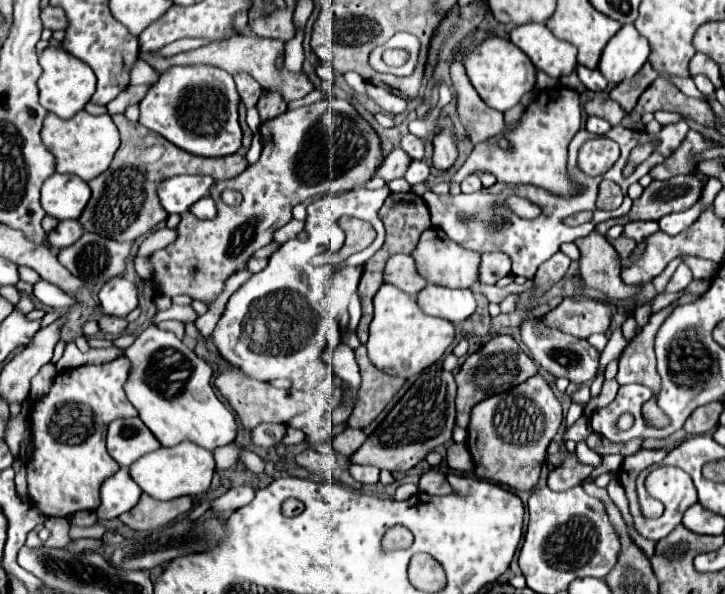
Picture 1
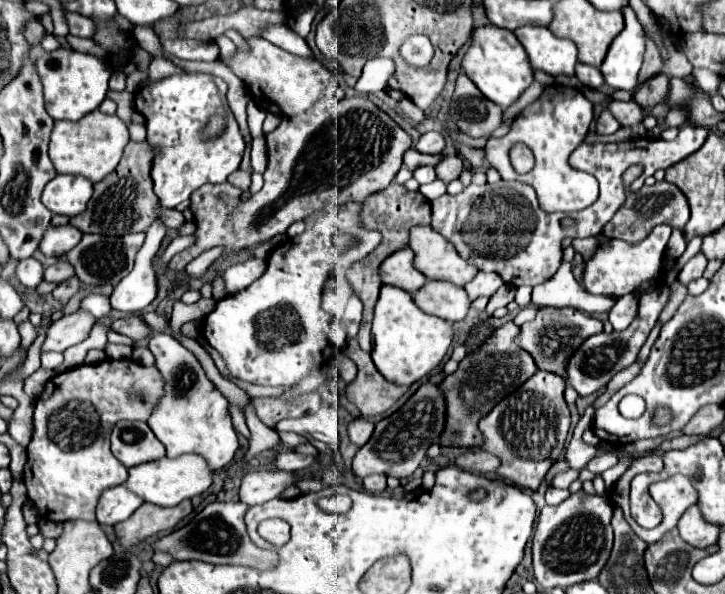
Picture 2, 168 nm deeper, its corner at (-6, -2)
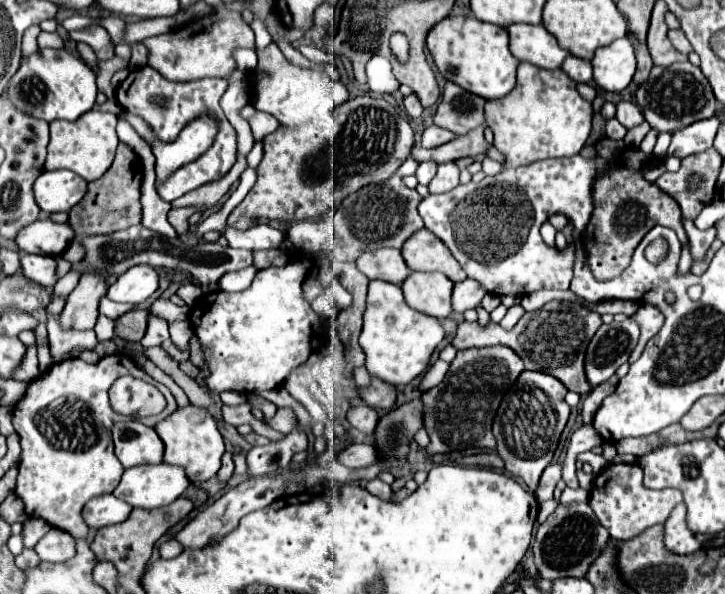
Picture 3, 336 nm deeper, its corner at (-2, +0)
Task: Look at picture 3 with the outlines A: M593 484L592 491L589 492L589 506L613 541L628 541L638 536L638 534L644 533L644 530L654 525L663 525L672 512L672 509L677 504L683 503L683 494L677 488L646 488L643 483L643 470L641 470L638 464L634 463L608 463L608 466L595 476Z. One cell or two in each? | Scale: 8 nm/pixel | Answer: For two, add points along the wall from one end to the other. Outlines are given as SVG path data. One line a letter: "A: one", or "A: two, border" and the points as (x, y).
A: one

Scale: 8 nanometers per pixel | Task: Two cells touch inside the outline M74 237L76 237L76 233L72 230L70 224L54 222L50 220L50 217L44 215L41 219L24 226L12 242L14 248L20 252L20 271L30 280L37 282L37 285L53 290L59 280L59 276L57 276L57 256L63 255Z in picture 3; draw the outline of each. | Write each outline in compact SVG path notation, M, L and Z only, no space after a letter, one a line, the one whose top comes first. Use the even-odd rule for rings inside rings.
M42 215L41 219L24 226L12 242L19 252L57 257L63 255L76 237L68 223L57 223Z
M20 252L20 262L20 271L27 278L46 289L53 290L55 288L59 280L59 276L57 276L57 257Z

